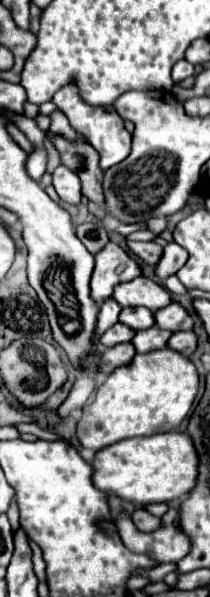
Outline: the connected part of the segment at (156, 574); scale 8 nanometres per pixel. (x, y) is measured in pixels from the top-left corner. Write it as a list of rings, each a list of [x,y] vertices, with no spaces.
[[[161,564],[161,566],[157,566],[157,568],[153,568],[151,572],[137,572],[137,574],[141,574],[141,576],[147,576],[147,578],[151,578],[151,580],[161,580],[167,572],[171,572],[171,570],[177,570],[175,568],[175,564]]]

